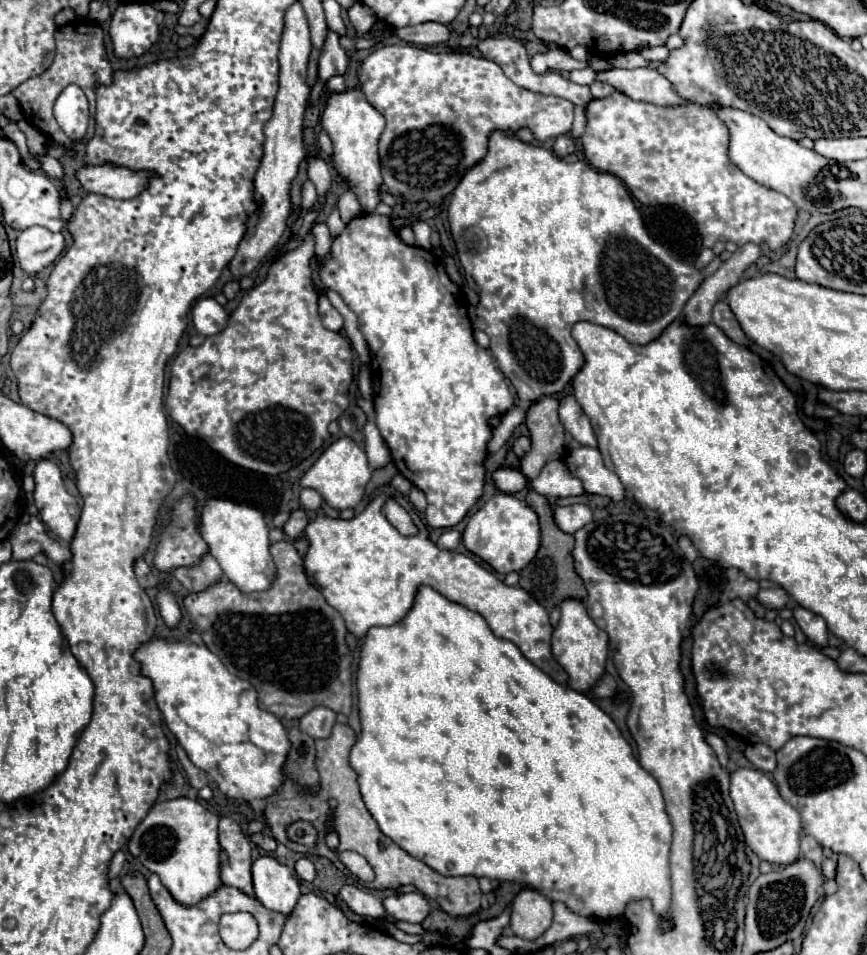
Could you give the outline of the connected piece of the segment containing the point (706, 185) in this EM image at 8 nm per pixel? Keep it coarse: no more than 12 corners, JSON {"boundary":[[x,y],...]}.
{"boundary":[[586,106],[596,170],[704,248],[780,250],[798,208],[730,162],[712,108]]}

